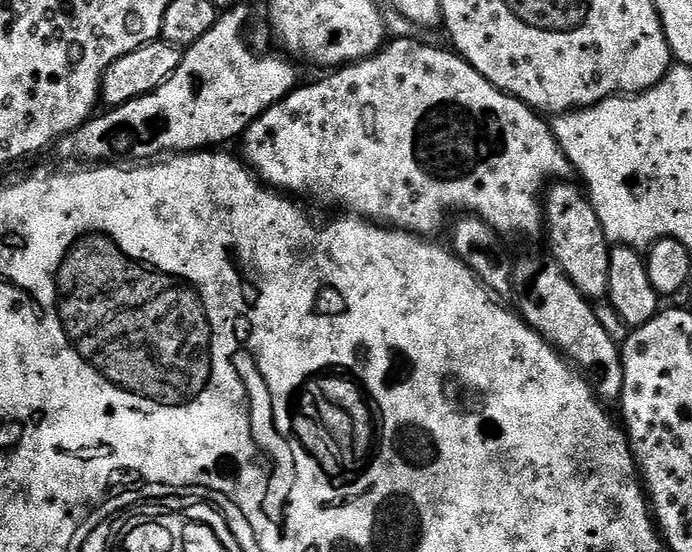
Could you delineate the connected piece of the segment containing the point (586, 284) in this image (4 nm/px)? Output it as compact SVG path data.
M572 182L553 183L542 196L544 230L549 248L547 251L566 274L566 278L574 282L574 286L587 300L603 301L610 286L612 248L602 230L602 222L598 222L598 214L594 214L594 206L588 201L587 195L579 187L576 189L568 183Z

